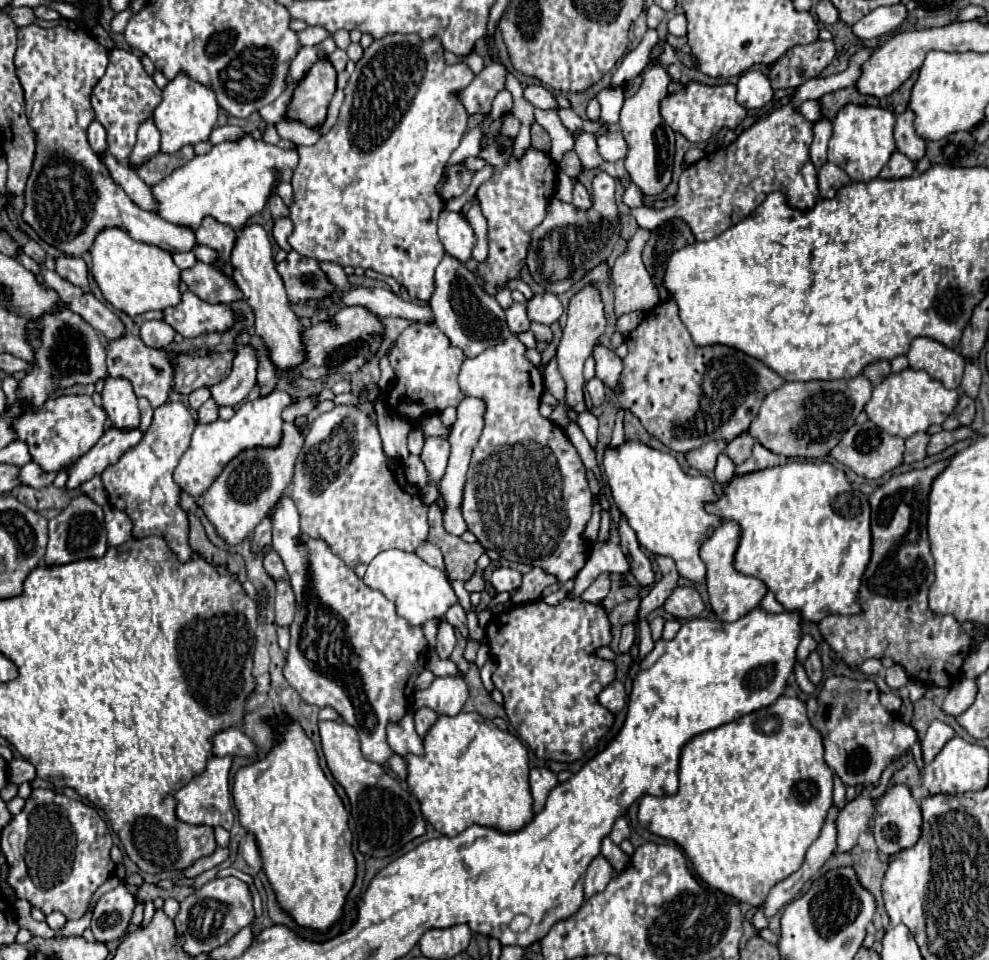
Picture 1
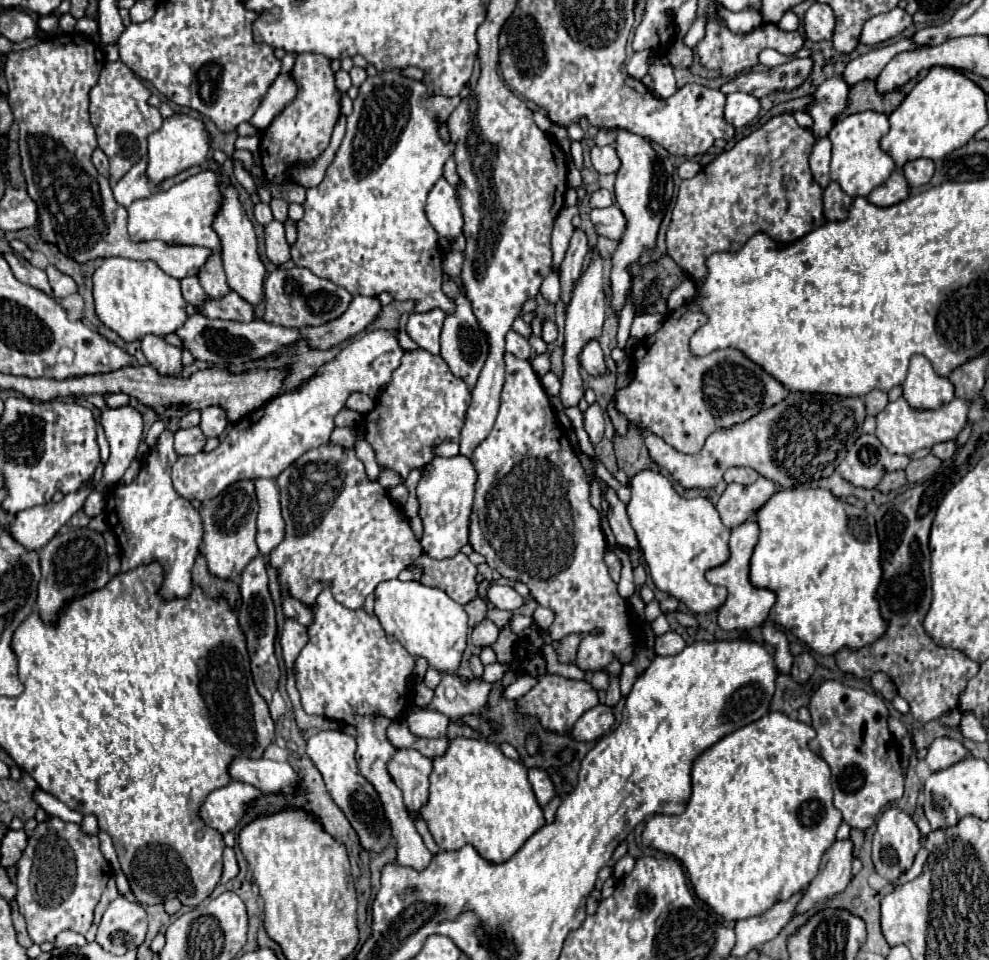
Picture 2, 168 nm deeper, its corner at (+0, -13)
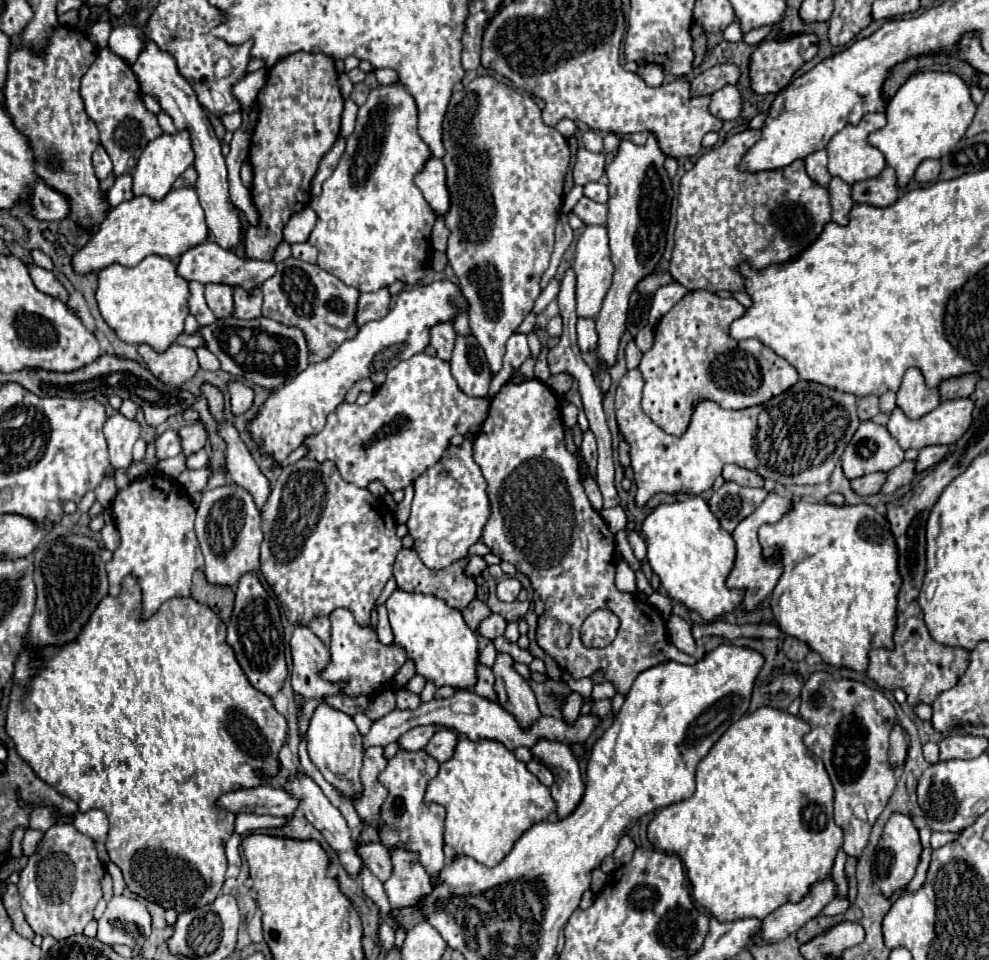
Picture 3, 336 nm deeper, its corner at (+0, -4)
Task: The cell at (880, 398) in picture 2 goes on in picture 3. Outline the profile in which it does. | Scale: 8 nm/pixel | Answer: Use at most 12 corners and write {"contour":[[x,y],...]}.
{"contour":[[878,396],[858,400],[860,420],[870,420],[880,412]]}

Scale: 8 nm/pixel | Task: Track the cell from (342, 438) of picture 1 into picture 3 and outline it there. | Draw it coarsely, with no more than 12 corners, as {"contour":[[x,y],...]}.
{"contour":[[330,460],[282,468],[260,570],[292,624],[370,622],[394,512]]}

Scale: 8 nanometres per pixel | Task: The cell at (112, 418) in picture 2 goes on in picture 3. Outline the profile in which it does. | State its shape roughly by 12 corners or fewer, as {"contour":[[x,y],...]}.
{"contour":[[116,412],[104,422],[112,468],[132,464],[140,422]]}

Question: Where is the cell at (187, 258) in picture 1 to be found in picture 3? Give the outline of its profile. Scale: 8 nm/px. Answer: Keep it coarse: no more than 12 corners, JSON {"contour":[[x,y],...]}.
{"contour":[[188,282],[190,314],[198,324],[216,320],[206,304],[204,284]]}

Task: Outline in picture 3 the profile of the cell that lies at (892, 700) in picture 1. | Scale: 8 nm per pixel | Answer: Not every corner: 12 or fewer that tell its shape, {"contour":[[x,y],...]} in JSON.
{"contour":[[900,724],[890,732],[890,764],[906,760],[908,740]]}

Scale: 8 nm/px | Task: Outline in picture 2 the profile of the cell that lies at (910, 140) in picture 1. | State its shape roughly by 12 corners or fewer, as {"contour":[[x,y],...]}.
{"contour":[[930,159],[904,167],[910,187],[926,185],[934,175]]}

